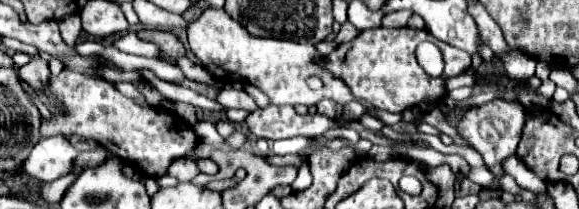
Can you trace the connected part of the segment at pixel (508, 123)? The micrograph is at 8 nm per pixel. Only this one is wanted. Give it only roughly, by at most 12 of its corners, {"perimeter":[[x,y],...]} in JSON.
{"perimeter":[[491,100],[469,108],[459,136],[481,154],[499,192],[525,108]]}

